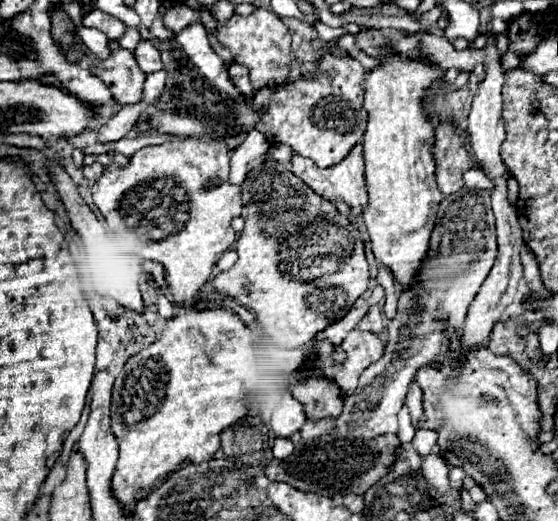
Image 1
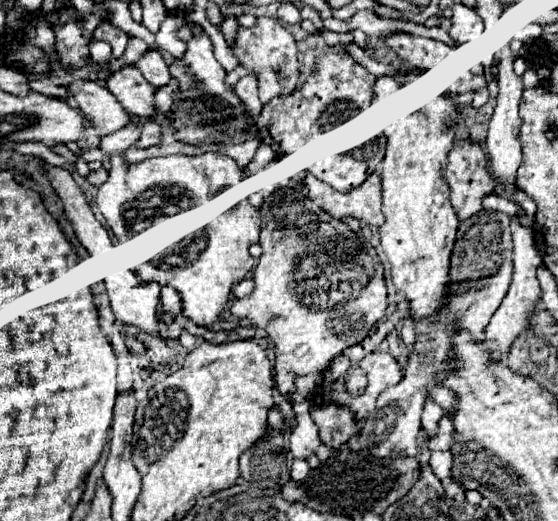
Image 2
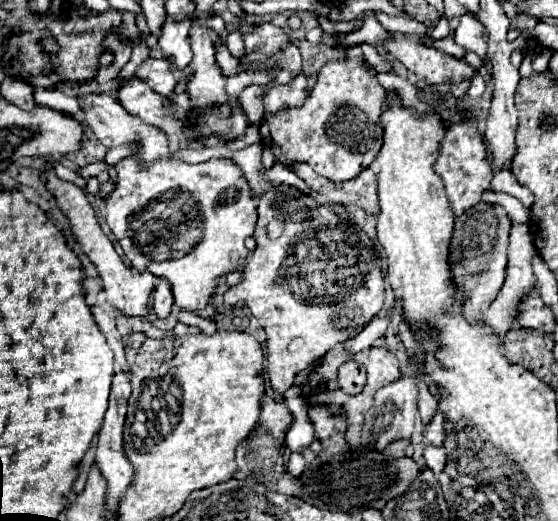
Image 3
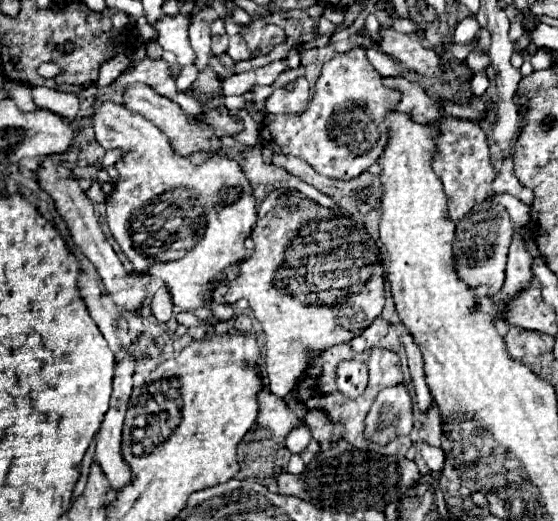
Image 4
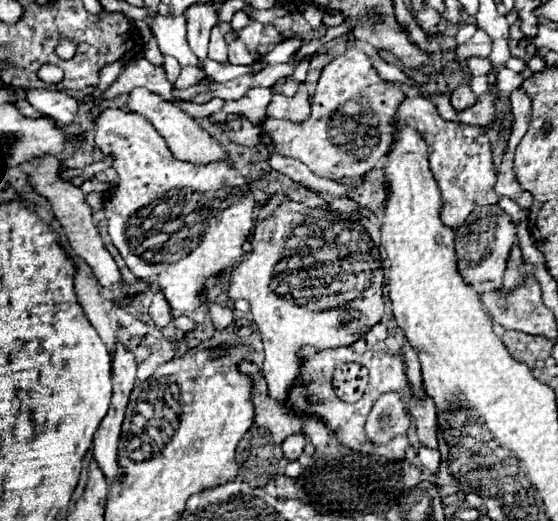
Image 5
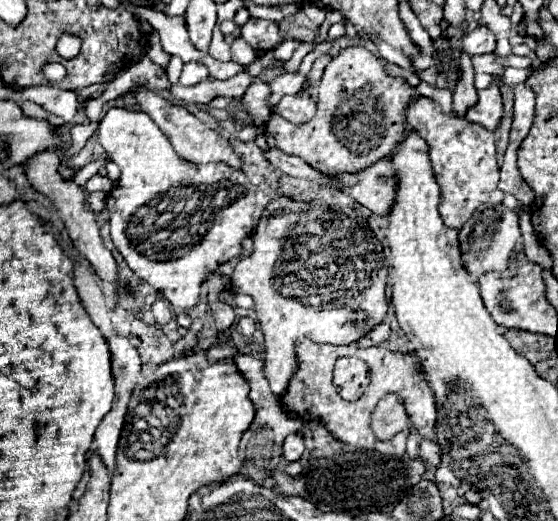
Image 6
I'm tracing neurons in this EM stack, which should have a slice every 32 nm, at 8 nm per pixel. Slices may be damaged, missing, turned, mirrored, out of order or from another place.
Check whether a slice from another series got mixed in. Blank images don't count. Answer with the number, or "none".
none

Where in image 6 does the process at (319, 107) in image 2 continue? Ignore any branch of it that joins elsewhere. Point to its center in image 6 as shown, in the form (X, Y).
(360, 117)

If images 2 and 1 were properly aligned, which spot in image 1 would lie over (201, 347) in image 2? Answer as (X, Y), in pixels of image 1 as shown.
(181, 317)

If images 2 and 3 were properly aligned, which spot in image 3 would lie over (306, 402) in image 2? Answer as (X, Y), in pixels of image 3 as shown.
(302, 395)

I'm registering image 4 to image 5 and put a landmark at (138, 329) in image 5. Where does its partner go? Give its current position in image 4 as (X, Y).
(140, 326)

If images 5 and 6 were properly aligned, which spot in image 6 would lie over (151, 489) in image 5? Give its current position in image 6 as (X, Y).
(153, 486)

